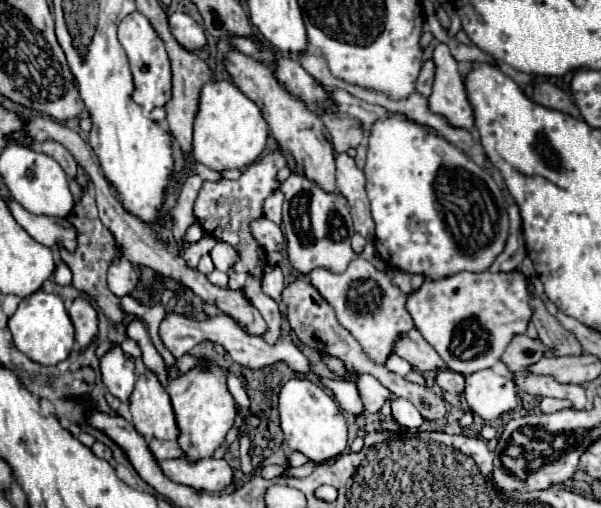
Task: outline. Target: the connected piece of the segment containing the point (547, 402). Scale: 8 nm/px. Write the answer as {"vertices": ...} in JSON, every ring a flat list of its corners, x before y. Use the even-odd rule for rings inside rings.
{"vertices":[[543,398,541,404,539,404,541,412,545,414,551,414,551,412,559,412,559,410,565,410,565,408,573,408,573,404,569,400,557,400,557,398]]}

